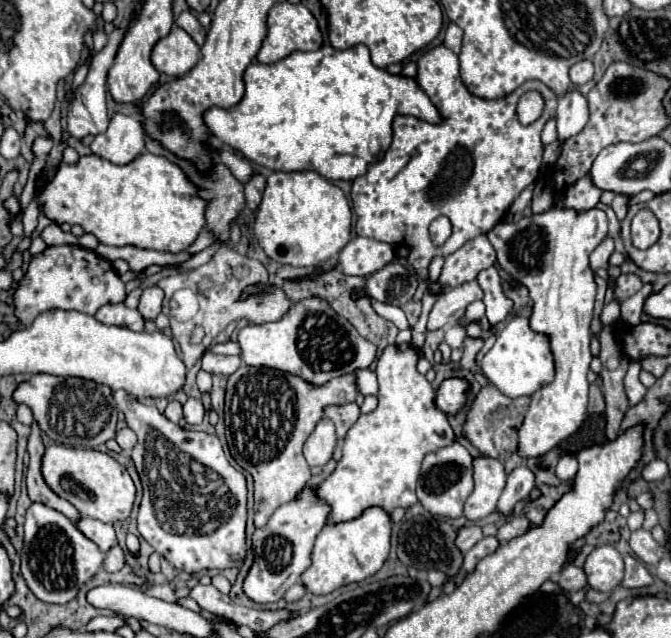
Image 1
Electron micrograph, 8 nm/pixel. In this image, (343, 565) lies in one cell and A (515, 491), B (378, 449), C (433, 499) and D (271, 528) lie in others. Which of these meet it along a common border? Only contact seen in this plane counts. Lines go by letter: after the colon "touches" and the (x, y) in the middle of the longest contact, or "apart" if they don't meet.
A: apart
B: touches (359, 516)
C: apart
D: touches (310, 552)

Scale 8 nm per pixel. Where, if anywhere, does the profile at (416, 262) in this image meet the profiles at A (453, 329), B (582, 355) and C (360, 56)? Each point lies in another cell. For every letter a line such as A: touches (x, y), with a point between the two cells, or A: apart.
A: apart
B: touches (493, 226)
C: touches (404, 114)

